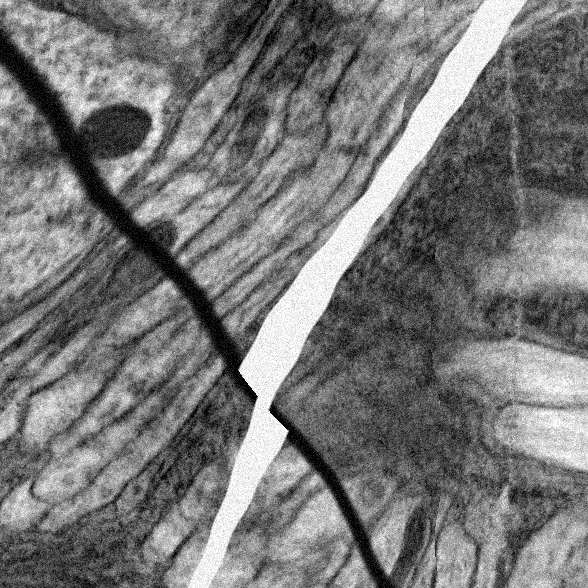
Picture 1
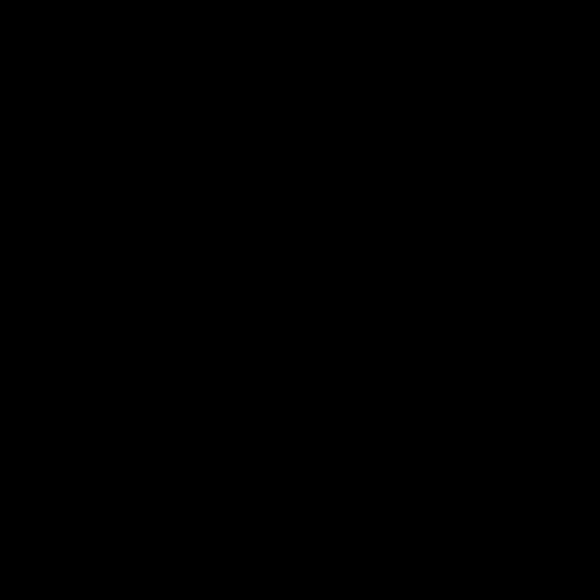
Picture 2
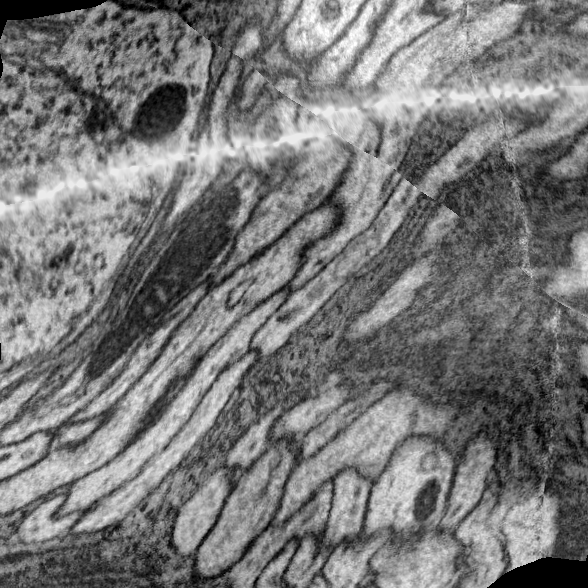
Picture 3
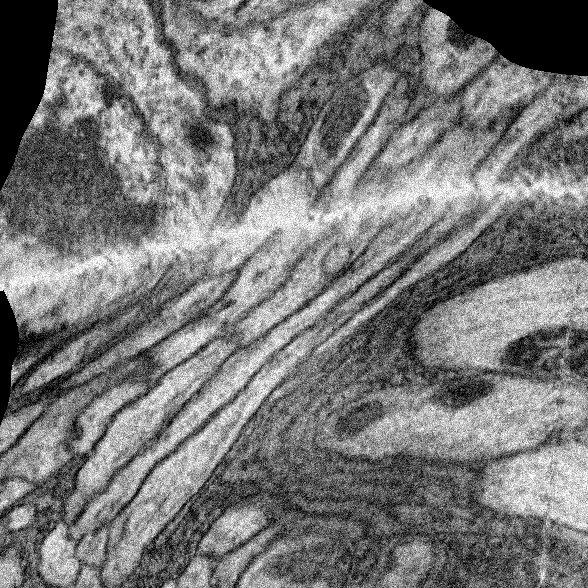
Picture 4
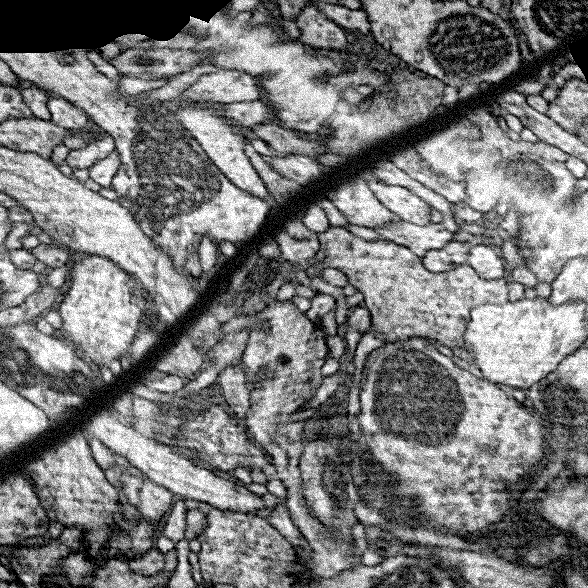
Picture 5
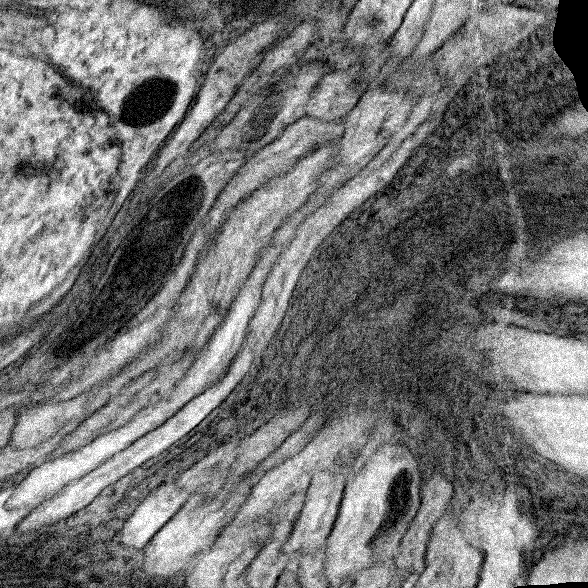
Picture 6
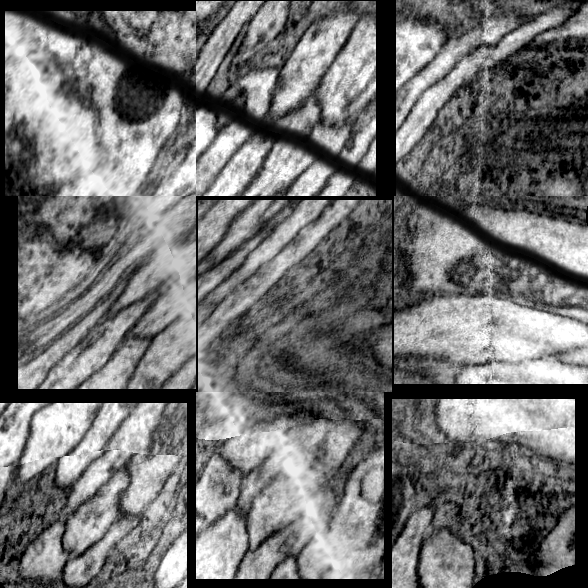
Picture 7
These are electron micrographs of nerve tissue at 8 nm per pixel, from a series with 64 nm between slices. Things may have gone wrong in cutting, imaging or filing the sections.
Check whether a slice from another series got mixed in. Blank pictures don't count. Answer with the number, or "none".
5

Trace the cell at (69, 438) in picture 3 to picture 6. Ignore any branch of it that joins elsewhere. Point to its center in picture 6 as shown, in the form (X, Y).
(37, 424)

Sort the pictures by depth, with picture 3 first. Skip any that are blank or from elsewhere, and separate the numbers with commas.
3, 6, 1, 7, 4

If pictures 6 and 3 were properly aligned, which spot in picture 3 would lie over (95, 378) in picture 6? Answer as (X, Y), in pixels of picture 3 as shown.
(136, 375)

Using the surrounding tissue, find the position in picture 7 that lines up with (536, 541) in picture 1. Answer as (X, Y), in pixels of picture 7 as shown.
(544, 549)

